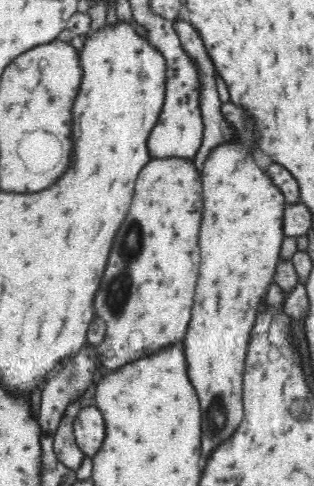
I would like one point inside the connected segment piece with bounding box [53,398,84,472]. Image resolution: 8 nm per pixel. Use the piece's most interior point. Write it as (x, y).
(65, 446)

